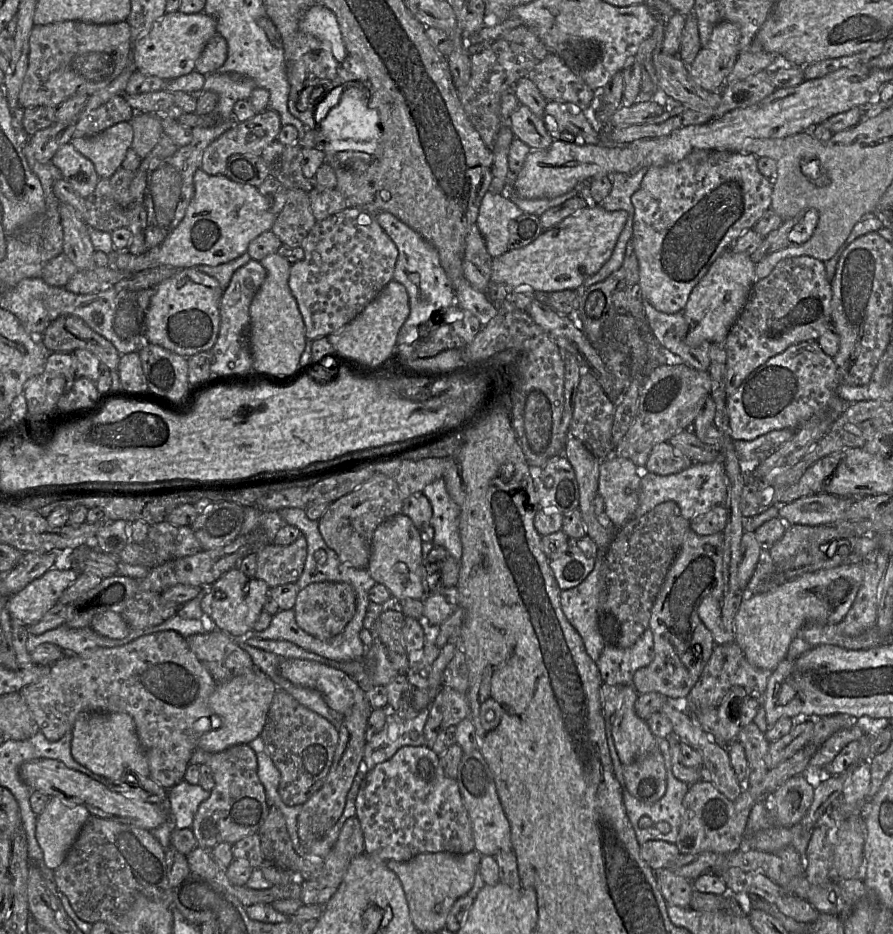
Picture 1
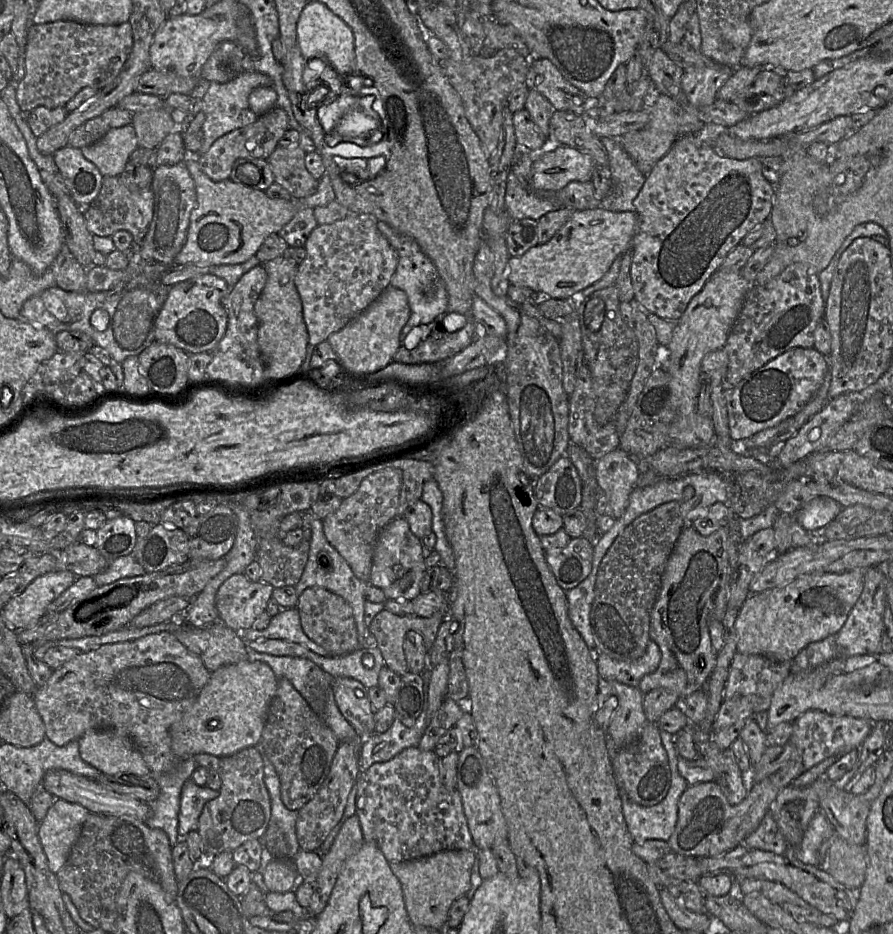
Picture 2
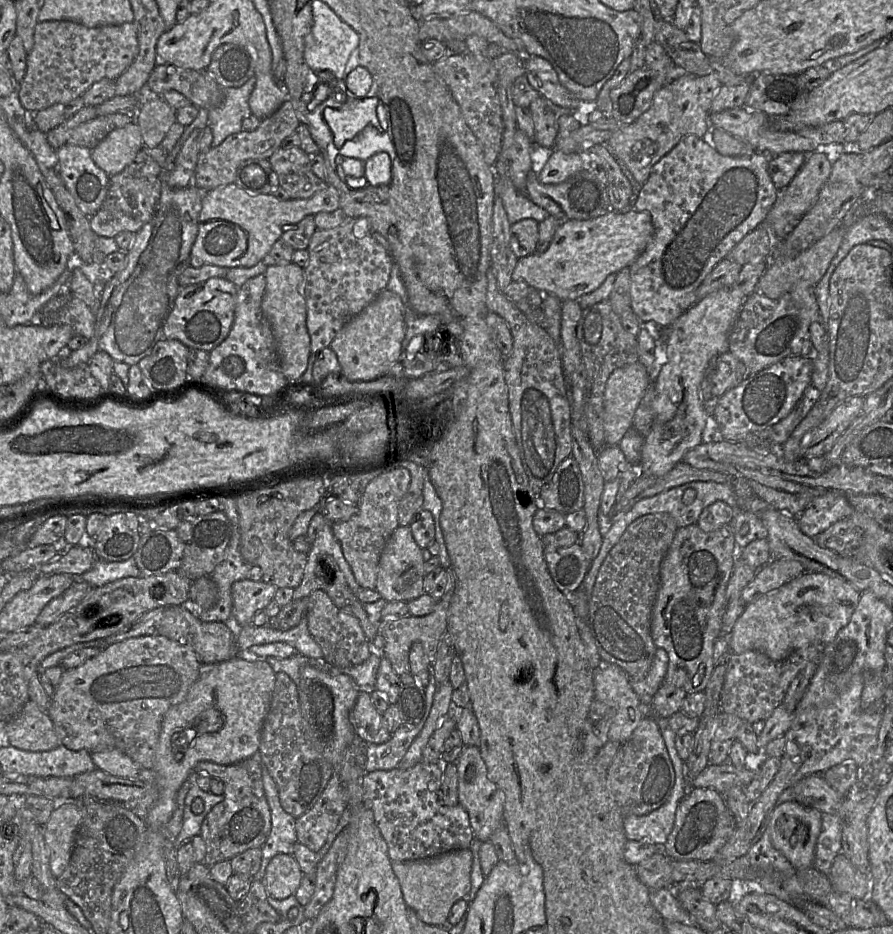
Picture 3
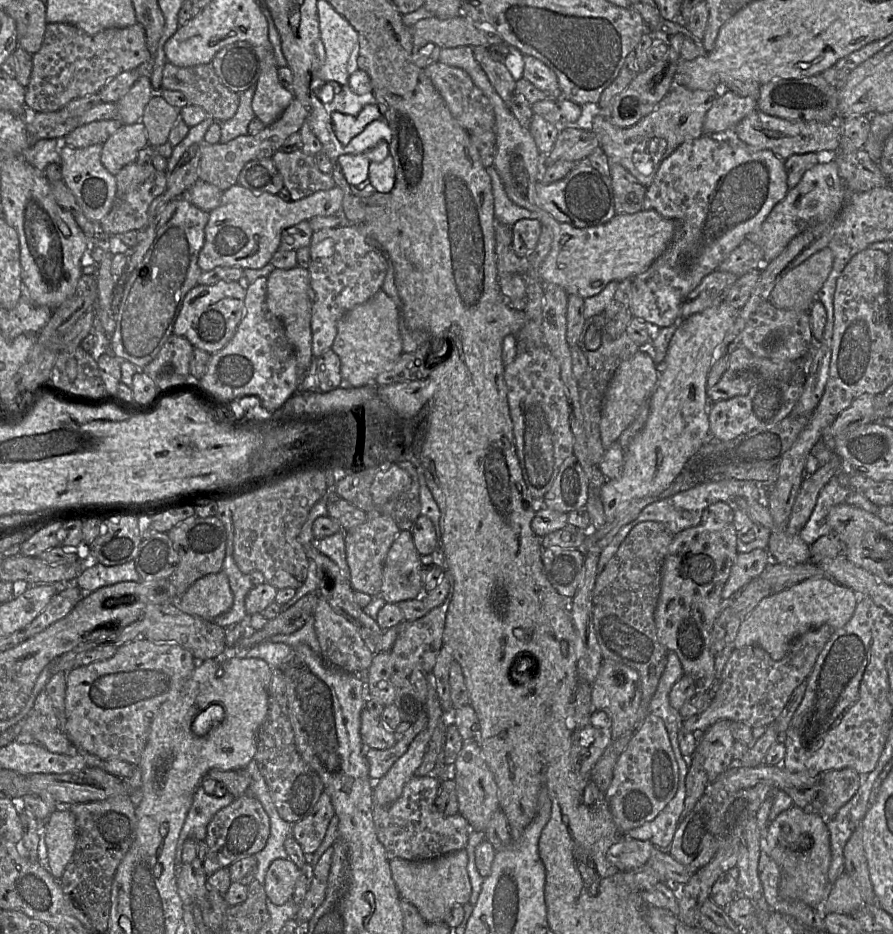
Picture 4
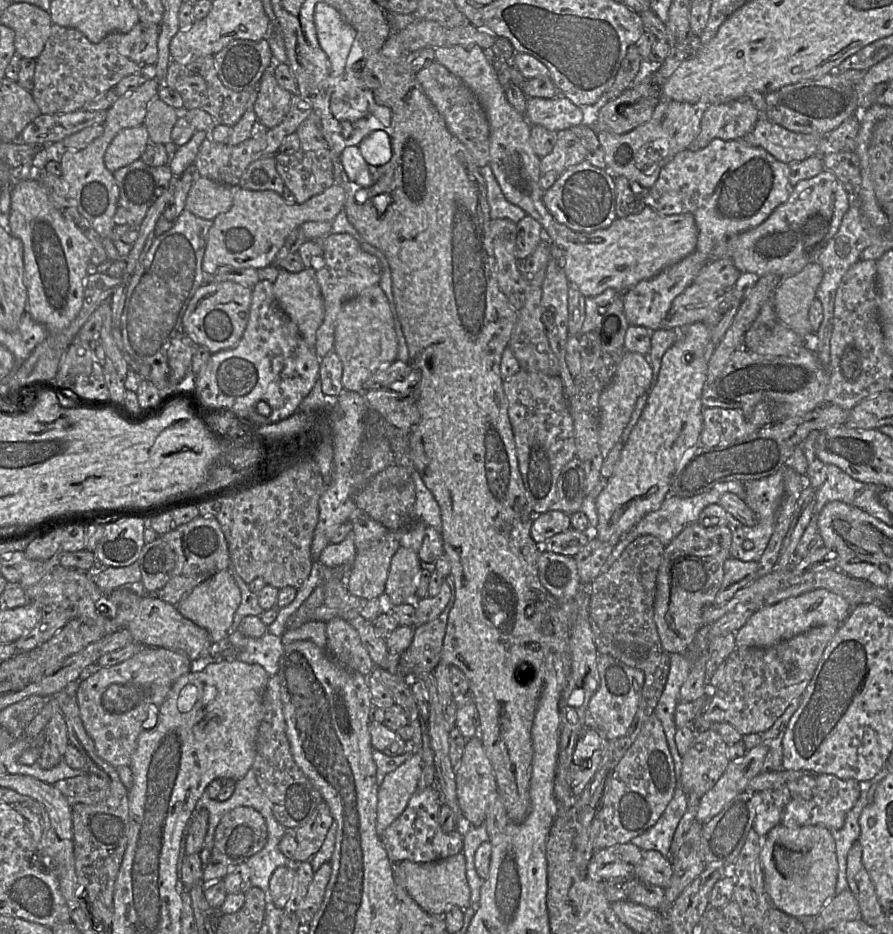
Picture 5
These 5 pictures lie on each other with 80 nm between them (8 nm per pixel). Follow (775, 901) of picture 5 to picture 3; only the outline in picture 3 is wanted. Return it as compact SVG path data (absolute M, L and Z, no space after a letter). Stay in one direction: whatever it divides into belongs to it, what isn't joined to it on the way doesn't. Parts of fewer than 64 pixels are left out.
M792 800L775 806L767 829L773 846L796 870L802 870L814 866L816 844L821 828L822 812Z

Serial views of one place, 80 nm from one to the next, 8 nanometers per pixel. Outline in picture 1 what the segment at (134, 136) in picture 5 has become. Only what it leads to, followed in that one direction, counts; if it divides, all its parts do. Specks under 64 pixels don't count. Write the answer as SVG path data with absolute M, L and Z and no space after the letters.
M120 122L92 137L73 137L72 145L95 166L100 178L110 178L121 168L133 141L130 122Z

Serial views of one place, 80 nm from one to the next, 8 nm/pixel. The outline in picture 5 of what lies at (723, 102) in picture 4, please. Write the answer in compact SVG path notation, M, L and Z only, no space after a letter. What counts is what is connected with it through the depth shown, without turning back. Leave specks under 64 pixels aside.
M739 99L726 103L708 105L700 132L689 149L698 151L713 139L743 139L755 126L761 113L752 104Z

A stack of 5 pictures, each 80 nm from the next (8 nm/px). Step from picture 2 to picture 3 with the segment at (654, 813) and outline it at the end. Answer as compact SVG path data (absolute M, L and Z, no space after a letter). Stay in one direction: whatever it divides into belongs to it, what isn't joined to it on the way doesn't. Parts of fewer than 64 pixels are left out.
M684 761L683 776L681 777L680 772L675 772L675 783L671 795L662 806L647 815L624 817L627 840L653 842L663 849L674 827L676 810L688 793L688 787Z

